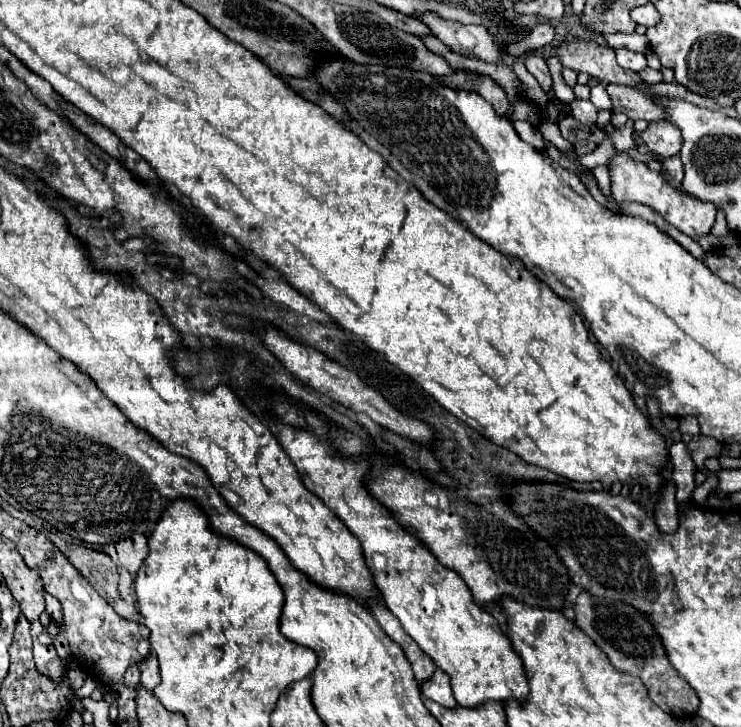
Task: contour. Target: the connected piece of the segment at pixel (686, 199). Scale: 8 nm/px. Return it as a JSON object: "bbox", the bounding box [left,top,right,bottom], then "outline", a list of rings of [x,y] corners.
{"bbox":[608,153,716,239],"outline":[[[614,153],[608,165],[610,171],[610,185],[612,185],[612,197],[622,203],[622,201],[634,201],[634,203],[644,203],[650,205],[654,211],[658,211],[670,225],[680,229],[682,233],[690,235],[692,239],[700,239],[702,235],[710,233],[716,217],[716,207],[714,203],[704,203],[698,201],[690,195],[682,195],[678,189],[670,187],[670,183],[664,179],[662,173],[656,173],[648,169],[646,163],[632,159],[628,153]]]}

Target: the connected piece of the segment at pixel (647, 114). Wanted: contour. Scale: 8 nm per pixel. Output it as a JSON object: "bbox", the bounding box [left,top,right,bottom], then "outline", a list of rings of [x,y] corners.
{"bbox":[606,85,664,121],"outline":[[[608,85],[606,91],[612,99],[612,111],[614,113],[624,113],[632,121],[636,121],[636,119],[646,119],[646,121],[664,119],[662,109],[636,87]]]}

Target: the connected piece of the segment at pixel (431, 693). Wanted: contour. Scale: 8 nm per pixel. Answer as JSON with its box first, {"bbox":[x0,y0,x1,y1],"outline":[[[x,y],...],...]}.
{"bbox":[422,667,456,707],"outline":[[[436,667],[432,679],[428,679],[428,683],[422,683],[422,695],[426,695],[428,699],[444,705],[444,707],[456,707],[456,699],[452,695],[452,687],[450,687],[450,679],[444,671],[440,671]]]}

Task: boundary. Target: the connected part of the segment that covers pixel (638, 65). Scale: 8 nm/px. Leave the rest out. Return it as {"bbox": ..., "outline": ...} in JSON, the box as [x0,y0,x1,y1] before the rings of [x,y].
{"bbox":[616,49,646,71],"outline":[[[616,49],[616,57],[618,57],[618,65],[622,65],[624,69],[630,69],[630,71],[642,71],[646,69],[646,57],[642,53],[634,53],[634,51],[628,51],[628,49]]]}

